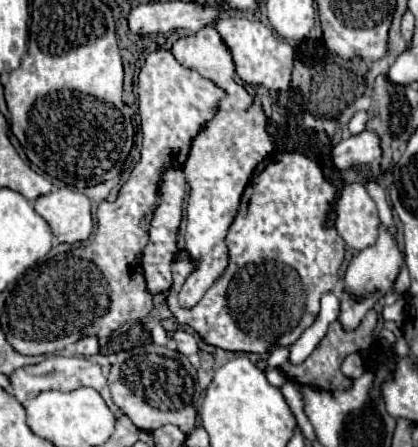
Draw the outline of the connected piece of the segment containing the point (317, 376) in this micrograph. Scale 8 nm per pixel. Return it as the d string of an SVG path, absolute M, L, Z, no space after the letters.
M369 310L363 318L363 322L359 324L357 330L353 332L345 332L341 328L339 322L333 322L331 328L327 330L327 334L323 336L323 340L319 342L317 350L299 366L293 366L293 364L283 364L281 370L289 376L289 380L297 382L297 384L305 384L305 386L317 386L317 388L323 388L323 390L347 390L347 386L353 386L353 380L349 380L347 376L341 374L341 362L345 360L345 356L349 356L351 352L359 352L359 350L365 350L371 346L373 342L373 332L375 332L375 326L377 326L377 312L375 310Z

